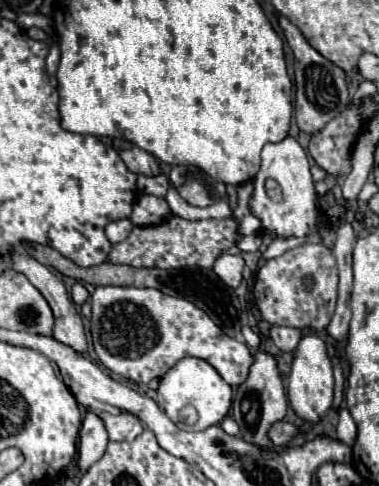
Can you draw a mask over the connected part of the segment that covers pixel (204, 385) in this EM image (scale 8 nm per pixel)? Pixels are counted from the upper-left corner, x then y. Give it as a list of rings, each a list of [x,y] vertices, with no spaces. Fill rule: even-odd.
[[[185,357],[181,359],[173,369],[169,369],[161,381],[159,381],[159,389],[157,389],[157,405],[167,413],[167,417],[183,429],[189,431],[203,431],[211,425],[219,425],[223,421],[223,417],[229,413],[231,409],[231,399],[233,399],[233,389],[229,383],[223,381],[223,377],[203,359],[197,357]],[[185,405],[193,405],[199,413],[199,419],[193,427],[187,427],[185,423],[181,423],[179,419],[179,411]]]

